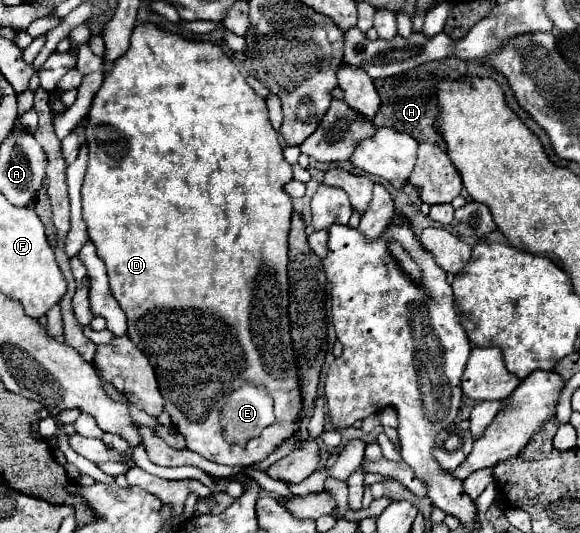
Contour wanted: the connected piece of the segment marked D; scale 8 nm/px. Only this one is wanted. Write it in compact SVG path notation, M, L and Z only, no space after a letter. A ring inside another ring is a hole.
M152 23L136 25L130 49L122 55L108 75L104 75L104 83L94 95L90 113L88 113L88 169L82 185L82 211L84 221L88 225L90 241L96 247L98 257L106 263L110 289L118 305L124 309L128 319L128 337L136 343L146 357L150 359L160 391L166 403L166 411L172 417L176 431L186 437L188 449L202 455L208 461L222 465L256 465L264 461L270 453L276 451L286 439L294 437L300 421L302 407L302 389L300 389L300 373L296 367L294 345L290 337L290 319L288 319L288 231L290 231L290 215L292 215L292 197L284 191L284 185L292 181L292 167L282 157L278 131L272 129L268 119L266 101L260 99L254 89L246 83L244 75L236 67L236 63L226 57L220 47L206 41L188 41L180 35L166 33ZM244 383L258 383L262 387L272 389L272 399L276 403L276 423L260 435L260 439L252 439L248 447L236 447L224 443L220 435L220 409L228 391L236 391Z

